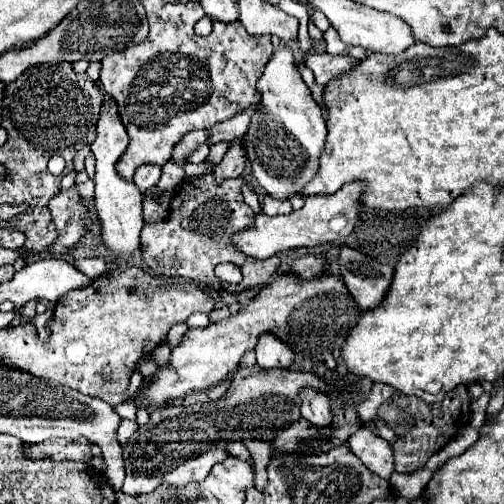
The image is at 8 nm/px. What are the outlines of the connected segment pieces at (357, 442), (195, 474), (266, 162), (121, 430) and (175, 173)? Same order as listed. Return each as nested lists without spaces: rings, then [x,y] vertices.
[[[360,427],[356,435],[348,439],[350,451],[362,459],[362,463],[382,479],[390,479],[394,471],[394,457],[392,447],[386,439],[378,437],[372,429]]]
[[[212,447],[212,449],[208,449],[206,453],[190,459],[190,461],[186,461],[186,463],[180,465],[178,469],[174,469],[172,473],[166,473],[166,475],[164,475],[164,481],[166,481],[168,485],[188,485],[188,483],[192,483],[192,481],[202,481],[202,479],[210,473],[210,469],[212,469],[216,463],[224,461],[226,457],[228,457],[228,451]]]
[[[282,47],[272,55],[270,63],[266,65],[266,69],[258,81],[258,91],[260,91],[260,111],[256,111],[252,115],[250,127],[248,127],[246,135],[242,137],[242,145],[244,145],[246,157],[252,167],[252,175],[266,189],[266,193],[272,197],[278,197],[278,199],[288,199],[288,197],[298,195],[300,189],[308,181],[312,181],[314,173],[318,171],[318,157],[320,157],[320,153],[324,149],[324,141],[326,141],[326,121],[322,119],[322,109],[312,99],[308,85],[302,81],[298,67],[296,67],[294,53],[288,47]]]
[[[122,419],[117,431],[117,440],[122,447],[129,443],[130,438],[137,431],[138,427],[137,421]]]
[[[168,161],[162,167],[162,177],[160,177],[160,183],[156,185],[156,191],[172,191],[182,179],[184,179],[184,169],[174,161]]]

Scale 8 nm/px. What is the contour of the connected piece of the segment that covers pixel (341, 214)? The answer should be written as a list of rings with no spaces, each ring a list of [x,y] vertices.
[[[350,183],[350,185],[344,185],[334,195],[308,197],[306,205],[302,209],[292,211],[288,215],[268,217],[268,215],[260,213],[260,215],[256,215],[254,223],[248,229],[242,229],[232,235],[232,245],[248,257],[268,259],[268,257],[272,257],[280,251],[292,249],[292,247],[316,247],[322,243],[340,241],[342,237],[352,233],[352,229],[358,221],[358,215],[360,215],[358,197],[360,195],[362,195],[362,183]]]

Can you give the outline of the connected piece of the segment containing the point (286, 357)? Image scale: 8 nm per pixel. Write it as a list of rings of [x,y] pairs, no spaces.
[[[262,333],[258,337],[258,345],[256,345],[256,355],[258,355],[258,365],[262,369],[272,369],[272,367],[284,367],[288,369],[294,353],[292,349],[276,335],[270,333]]]

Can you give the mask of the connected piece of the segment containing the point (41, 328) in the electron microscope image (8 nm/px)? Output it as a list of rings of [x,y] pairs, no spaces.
[[[46,309],[46,313],[34,317],[34,325],[38,325],[38,337],[42,337],[42,341],[46,341],[46,321],[50,321],[50,317],[52,309]]]

